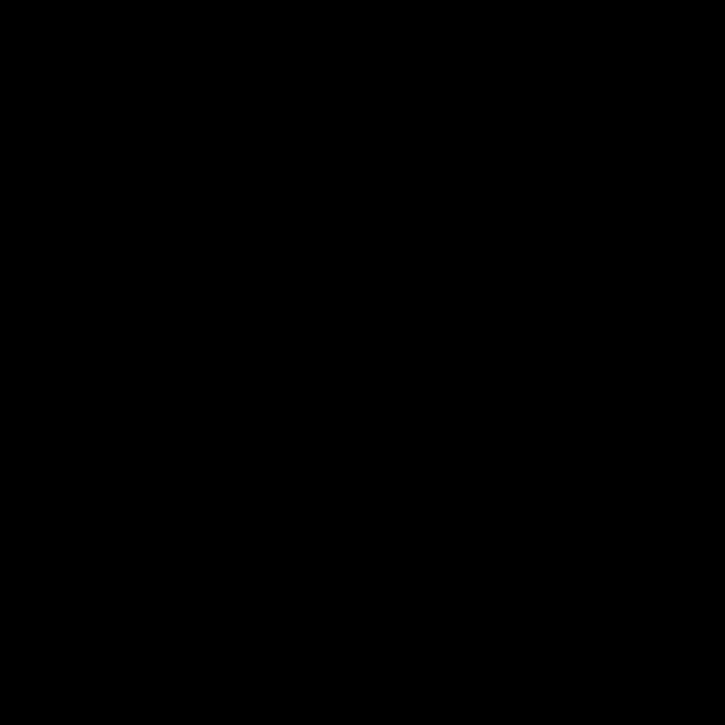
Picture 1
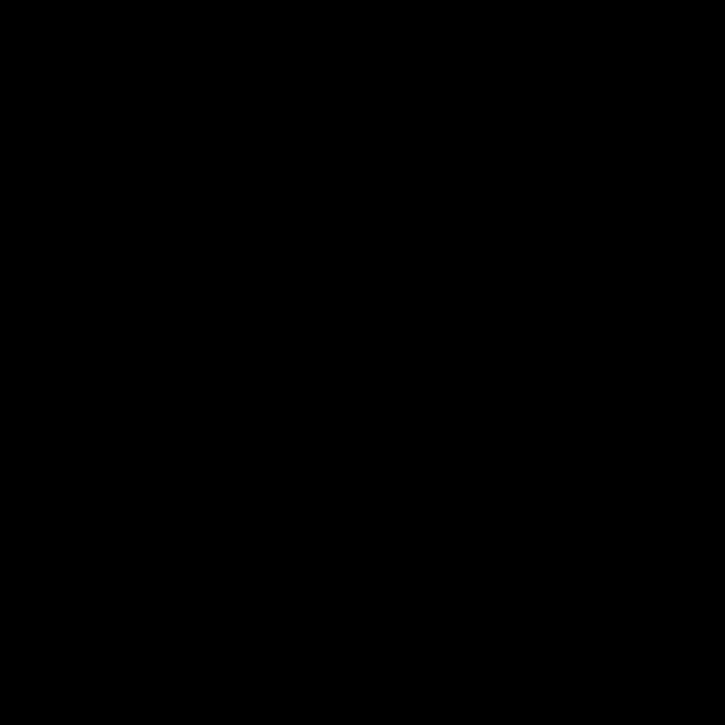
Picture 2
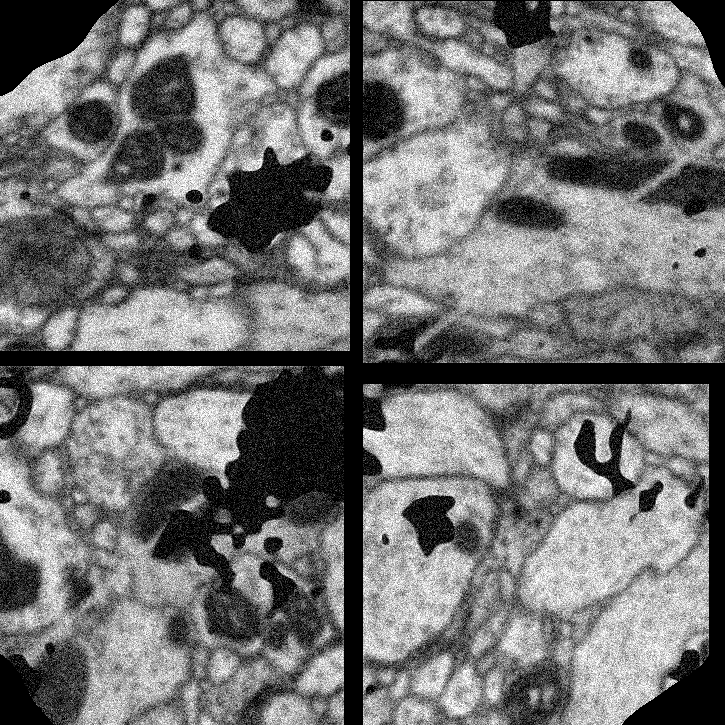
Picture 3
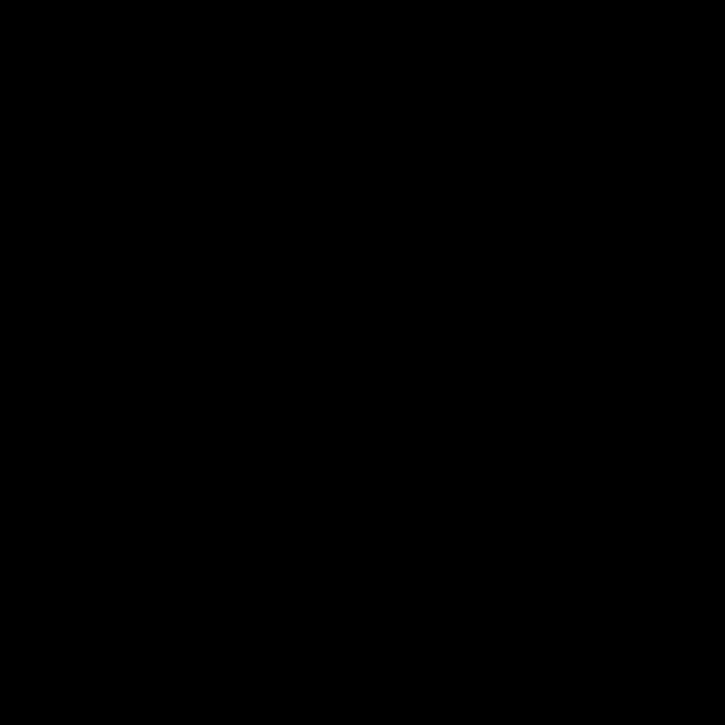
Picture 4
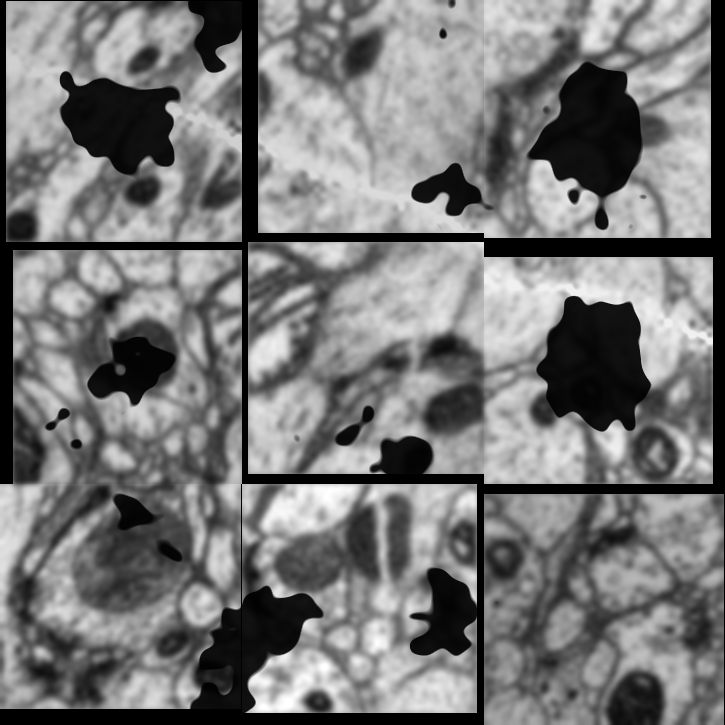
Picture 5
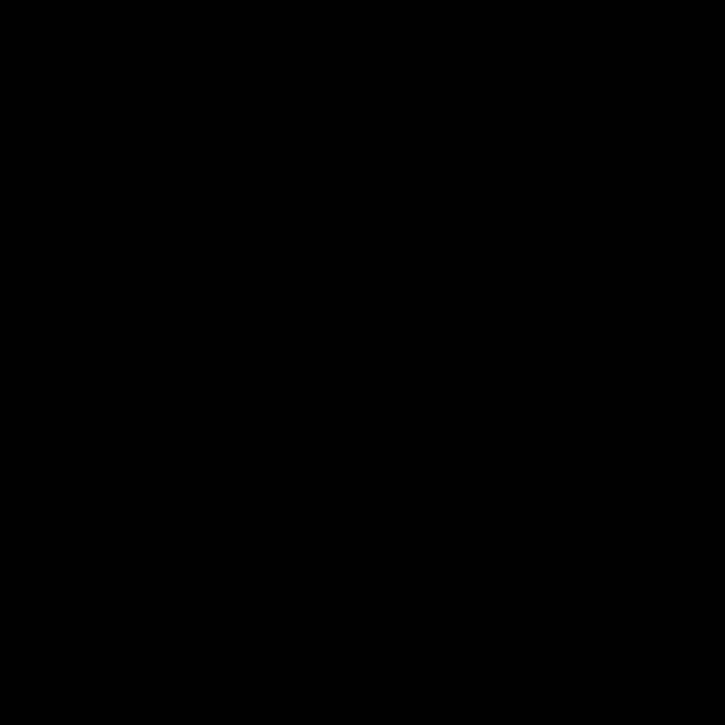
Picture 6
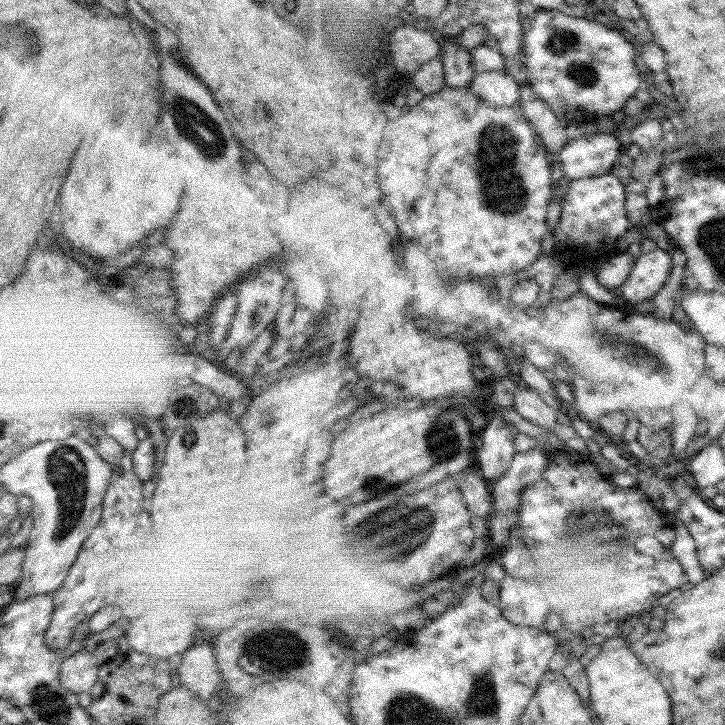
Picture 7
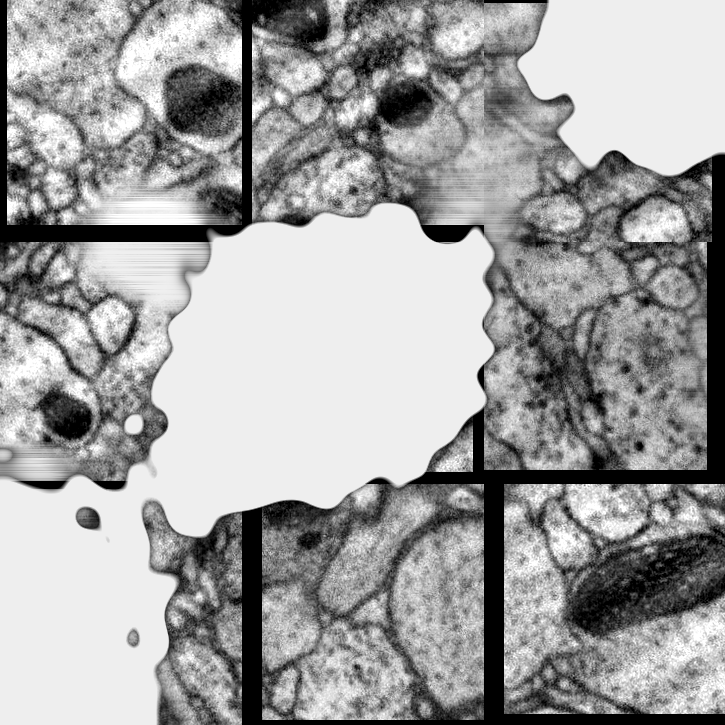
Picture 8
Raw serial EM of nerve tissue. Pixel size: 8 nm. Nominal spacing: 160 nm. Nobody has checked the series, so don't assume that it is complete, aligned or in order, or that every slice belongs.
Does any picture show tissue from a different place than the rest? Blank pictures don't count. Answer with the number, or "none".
8

